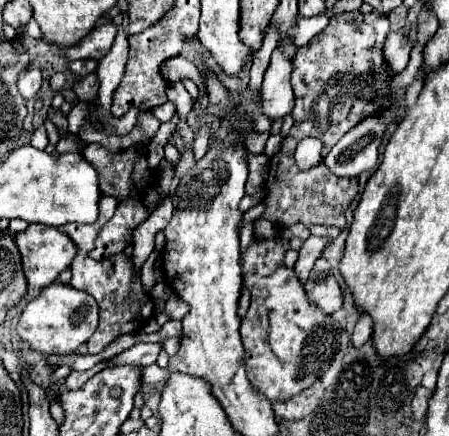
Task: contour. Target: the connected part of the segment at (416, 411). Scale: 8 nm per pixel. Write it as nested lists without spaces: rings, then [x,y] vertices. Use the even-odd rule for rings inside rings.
[[[419,386],[415,396],[413,396],[413,416],[417,420],[425,420],[425,414],[427,414],[427,404],[429,404],[429,398],[433,396],[431,390],[427,390],[425,386]]]

